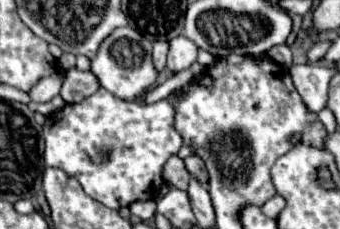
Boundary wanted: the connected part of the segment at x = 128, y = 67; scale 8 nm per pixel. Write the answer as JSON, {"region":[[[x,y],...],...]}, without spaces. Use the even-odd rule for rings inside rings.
{"region":[[[119,27],[101,43],[97,57],[91,61],[91,71],[97,75],[101,87],[105,87],[109,93],[125,101],[137,101],[157,79],[157,71],[153,71],[149,51],[151,43],[141,33],[131,27]]]}

